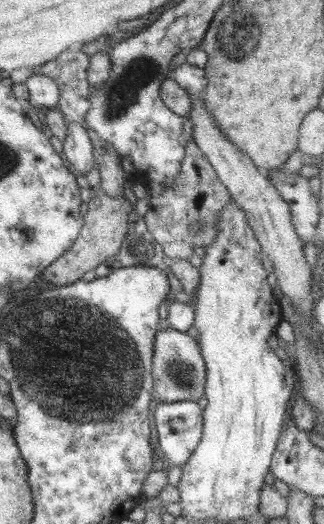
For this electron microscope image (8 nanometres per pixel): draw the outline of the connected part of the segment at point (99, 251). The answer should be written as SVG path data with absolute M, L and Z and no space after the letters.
M90 187L90 198L87 203L86 213L82 218L82 226L74 242L42 273L43 280L52 282L54 286L66 286L78 280L88 270L95 269L106 258L114 256L122 246L122 241L128 231L128 213L132 211L131 204L123 196L110 198L99 187Z

